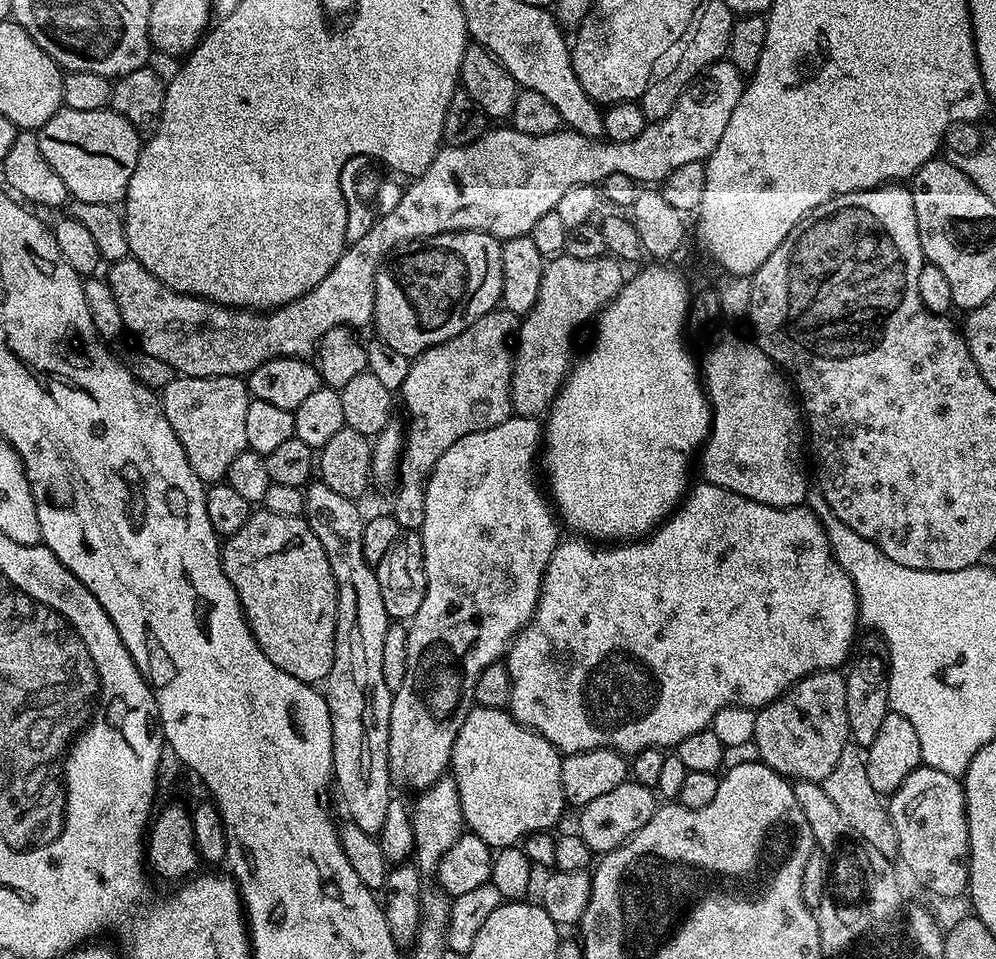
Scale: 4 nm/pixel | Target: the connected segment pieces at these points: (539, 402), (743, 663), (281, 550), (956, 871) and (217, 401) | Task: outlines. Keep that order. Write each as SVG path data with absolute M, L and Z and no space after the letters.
M563 254L549 259L544 266L542 286L538 286L538 302L534 302L525 316L519 321L514 336L514 355L512 358L512 411L518 416L539 417L552 407L552 400L560 391L574 363L572 356L572 335L579 324L591 321L620 292L626 273L613 257L605 254L598 258L570 258Z
M703 482L693 483L687 489L686 495L680 501L675 512L655 529L651 534L637 539L635 542L620 542L615 546L605 546L600 542L593 542L588 538L572 538L576 540L561 539L557 544L554 554L550 558L548 568L544 572L544 585L540 587L540 597L536 603L534 614L525 628L520 629L515 640L512 641L511 648L506 653L506 667L510 674L510 698L508 699L507 711L512 713L514 719L525 728L531 728L534 732L539 732L546 742L553 744L561 754L571 754L573 752L589 752L595 748L614 748L618 752L625 754L635 754L647 748L659 748L661 750L675 749L676 745L682 742L682 738L690 738L690 734L698 734L698 730L709 727L712 719L718 714L720 708L724 707L746 707L759 710L771 700L777 700L783 696L793 684L796 684L807 676L809 672L827 672L841 667L840 663L848 656L848 651L852 648L852 639L856 636L858 629L858 605L856 602L856 591L854 582L848 574L842 570L842 566L832 557L828 532L822 526L820 519L815 516L812 509L807 506L797 506L795 508L775 508L766 506L762 502L754 502L742 498L742 494L734 494L730 490L722 490L722 486L705 484Z
M256 511L249 515L246 526L242 526L238 534L223 541L220 557L224 573L238 594L244 616L262 654L266 654L278 670L286 670L286 674L298 678L303 684L319 685L328 679L336 649L336 579L330 570L326 550L322 550L322 542L314 538L314 530L310 530L303 516Z
M915 768L886 800L898 834L898 859L914 870L933 897L963 896L968 890L968 823L964 785L942 770Z
M177 375L162 389L166 422L174 426L174 434L178 434L182 450L186 450L188 464L200 480L223 481L230 470L230 462L234 462L238 454L249 451L246 442L249 399L247 383L238 376Z

